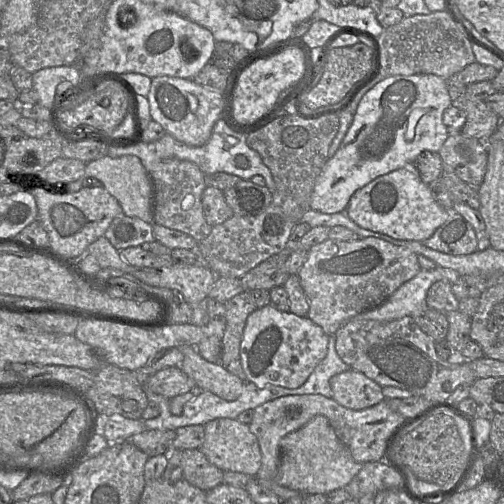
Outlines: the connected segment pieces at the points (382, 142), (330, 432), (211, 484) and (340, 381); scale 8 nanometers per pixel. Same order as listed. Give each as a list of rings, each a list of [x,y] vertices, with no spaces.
[[[413,74],[384,77],[359,102],[351,126],[336,153],[327,160],[316,180],[310,209],[325,214],[340,213],[347,208],[351,196],[379,176],[410,167],[420,153],[439,153],[449,136],[443,124],[443,112],[451,106],[448,81],[433,74]]]
[[[317,415],[296,431],[288,433],[280,441],[280,463],[275,481],[301,494],[324,494],[347,486],[363,467],[355,461],[349,449],[338,438],[325,416]]]
[[[199,449],[182,451],[182,470],[183,479],[205,492],[223,484],[224,471],[210,463]]]
[[[354,369],[334,375],[330,386],[332,399],[352,410],[363,410],[385,399],[379,384]]]

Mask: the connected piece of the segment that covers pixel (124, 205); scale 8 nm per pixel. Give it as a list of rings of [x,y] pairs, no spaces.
[[[108,155],[90,161],[85,166],[85,177],[99,180],[120,204],[123,213],[153,223],[153,183],[140,159],[133,155],[110,157]]]

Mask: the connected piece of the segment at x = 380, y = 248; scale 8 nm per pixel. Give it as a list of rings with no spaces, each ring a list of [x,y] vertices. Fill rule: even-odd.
[[[366,237],[355,241],[327,239],[313,246],[297,274],[310,306],[307,317],[319,325],[327,335],[335,335],[349,319],[381,305],[402,284],[415,277],[421,271],[417,256],[406,247],[397,246],[376,237]]]

